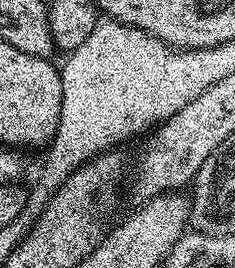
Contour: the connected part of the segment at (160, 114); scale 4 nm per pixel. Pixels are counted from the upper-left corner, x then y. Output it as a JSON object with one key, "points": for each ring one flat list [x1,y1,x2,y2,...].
{"points":[[112,19,98,20,97,25,87,35,87,39,83,39,83,43,78,49,72,50,68,54,69,57,65,61,65,65,60,66,61,82,63,83,63,97,61,103,61,118,59,119,59,127,55,131,51,144,48,146,49,154,45,157,45,162,41,165,41,170,37,173,37,178,33,181,33,186,28,187,25,193,25,205,16,215,16,221,21,221,21,225,27,226,29,229,39,219,39,215,44,211,45,205,55,195,55,191,59,191,59,187,63,187,63,183,67,183,67,179,75,172,83,163,98,157,100,153,108,153,116,150,120,141,125,141,128,137,133,137,136,133,144,134,146,131,152,130,158,123,165,121,171,115,175,115,179,111,183,111,183,107,187,107,187,103,191,103,191,99,199,99,199,95,203,95,203,91,207,91,207,87,211,87,215,83,219,83,217,79,217,53,199,53,196,49,175,49,171,45,165,45,158,37,153,37,147,31,136,29,130,25,125,25,122,21,114,21]]}

